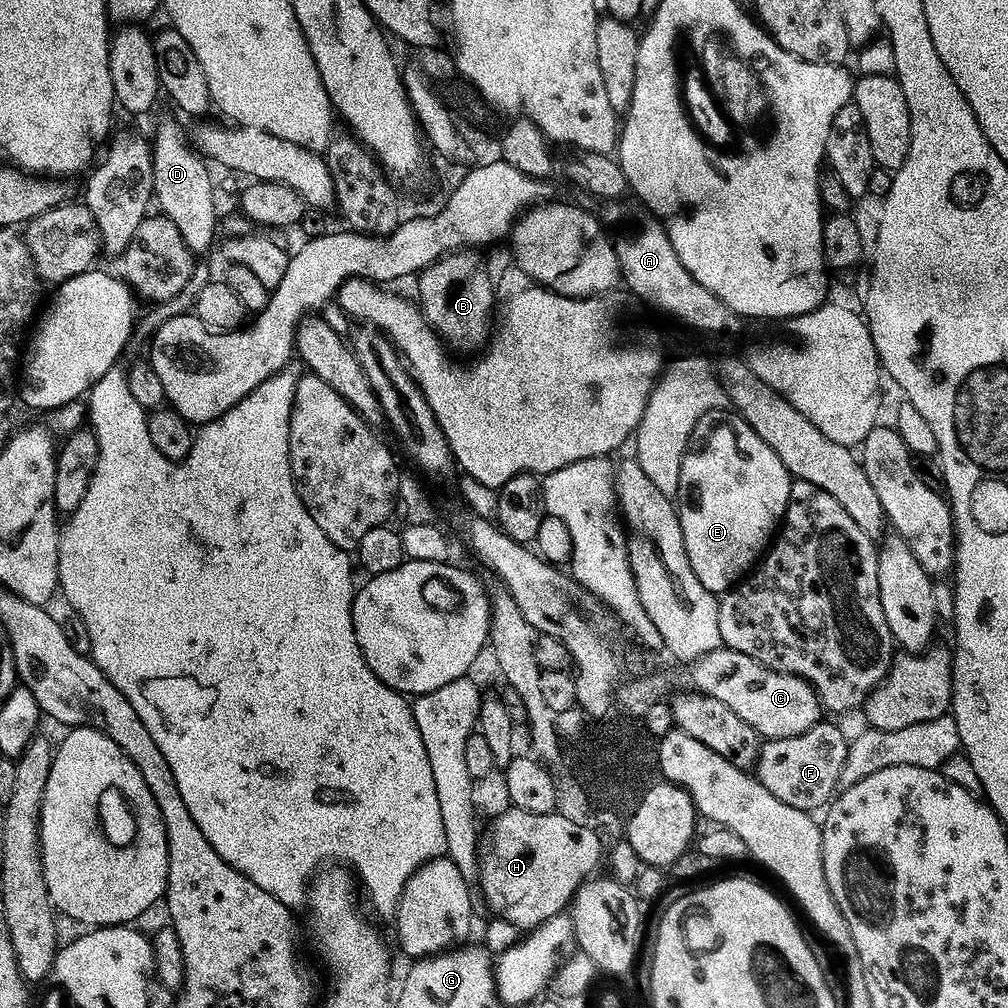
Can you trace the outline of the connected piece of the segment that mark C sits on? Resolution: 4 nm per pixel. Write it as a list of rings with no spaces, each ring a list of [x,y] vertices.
[[[719,647],[710,654],[701,656],[689,668],[693,687],[706,695],[718,698],[730,706],[742,722],[746,722],[761,737],[777,740],[797,736],[821,723],[822,705],[816,689],[789,672],[779,672],[762,666],[754,658],[736,652],[733,648]]]

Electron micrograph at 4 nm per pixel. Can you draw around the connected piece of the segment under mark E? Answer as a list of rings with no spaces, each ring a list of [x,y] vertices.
[[[717,410],[698,418],[682,458],[682,474],[678,474],[678,511],[690,570],[698,574],[698,582],[706,590],[717,594],[729,592],[757,567],[783,521],[793,479],[782,458],[735,411]]]

